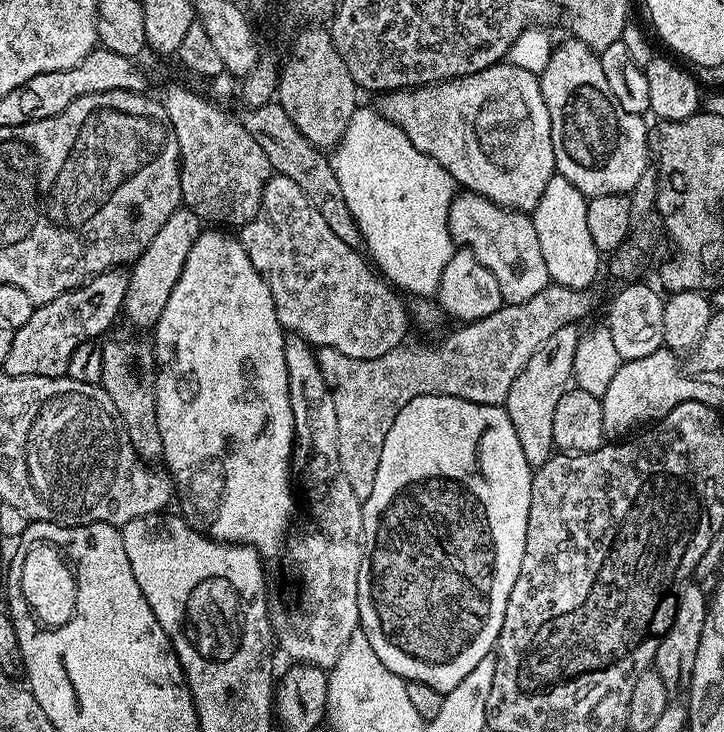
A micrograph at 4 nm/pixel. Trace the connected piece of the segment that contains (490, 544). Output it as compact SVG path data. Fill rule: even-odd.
M419 396L414 398L414 402L406 402L402 410L398 410L398 418L394 418L394 426L390 426L390 434L386 434L386 442L382 442L382 458L378 458L378 470L374 474L374 490L370 490L370 498L362 501L364 505L364 557L362 566L358 570L358 614L360 615L359 631L370 638L370 646L374 646L378 658L382 658L382 663L386 670L394 670L404 681L426 682L426 686L434 686L434 690L446 693L454 690L482 658L493 655L496 647L496 639L500 637L502 622L506 618L506 602L510 598L510 590L514 590L514 582L518 582L518 570L522 570L522 554L526 554L526 526L530 518L530 494L532 493L532 478L534 470L526 462L526 454L522 454L522 446L518 443L518 433L514 430L514 422L510 422L507 407L498 404L475 404L466 402L462 398L453 396Z

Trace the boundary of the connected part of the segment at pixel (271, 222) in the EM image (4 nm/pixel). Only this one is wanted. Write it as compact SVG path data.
M279 174L270 176L265 183L257 216L239 229L238 239L246 254L250 254L254 270L258 270L266 286L270 286L274 310L285 333L301 336L317 349L333 348L338 350L338 354L363 360L382 358L382 354L390 354L390 350L405 343L404 335L410 329L410 321L401 293L381 278L377 269L357 249L346 246L346 242L342 242L342 238L338 238L338 234L326 226L326 218L314 210L306 194L302 194L302 190L298 190L298 185L290 182L290 178Z

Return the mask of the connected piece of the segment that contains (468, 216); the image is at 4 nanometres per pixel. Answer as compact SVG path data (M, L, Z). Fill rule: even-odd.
M464 190L452 200L448 229L457 245L470 248L474 258L494 274L504 304L526 302L549 284L546 262L538 247L538 233L529 213L503 208L476 192Z

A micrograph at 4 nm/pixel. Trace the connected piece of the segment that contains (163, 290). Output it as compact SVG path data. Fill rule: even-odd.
M181 206L178 210L174 210L174 214L170 214L170 218L166 218L162 230L154 234L154 242L150 242L150 246L146 246L146 250L142 250L142 254L131 265L122 316L136 327L133 329L155 329L158 318L162 318L162 310L166 310L170 290L174 290L174 282L178 282L182 274L182 266L186 264L190 246L194 246L201 231L202 221L199 217L185 206Z

